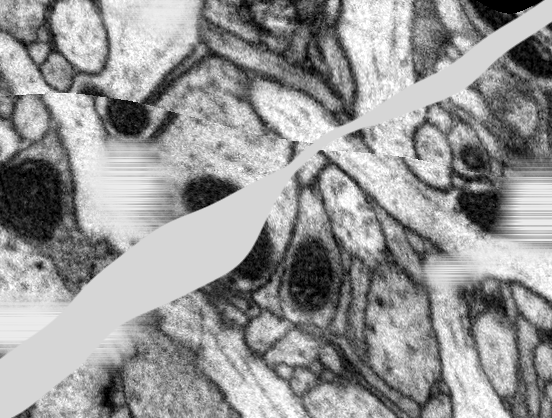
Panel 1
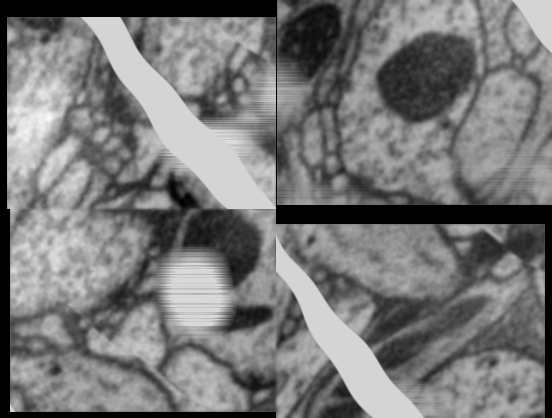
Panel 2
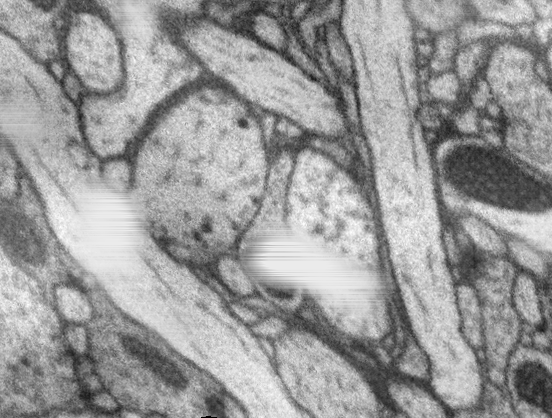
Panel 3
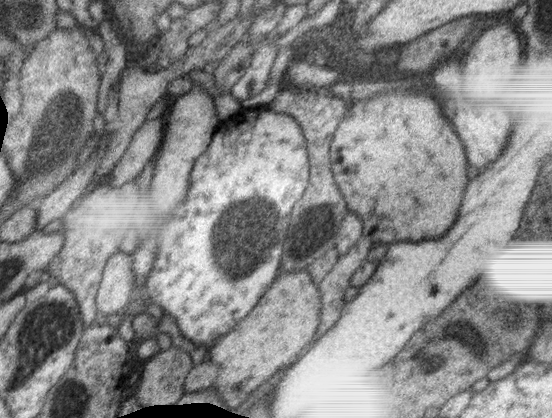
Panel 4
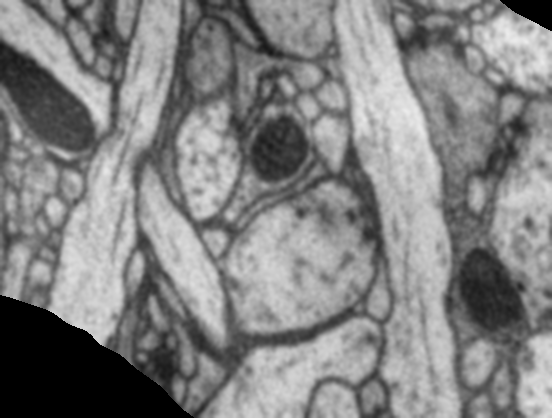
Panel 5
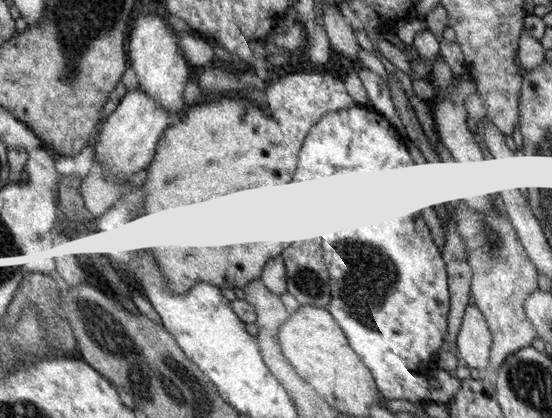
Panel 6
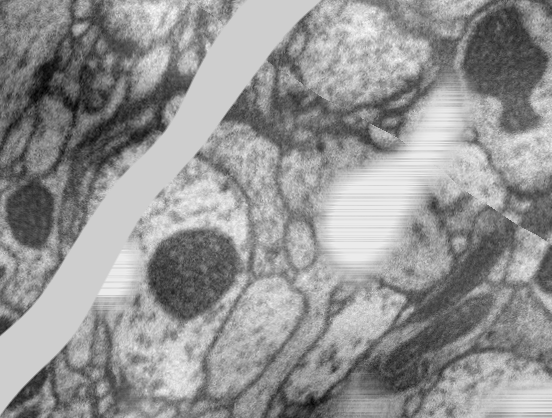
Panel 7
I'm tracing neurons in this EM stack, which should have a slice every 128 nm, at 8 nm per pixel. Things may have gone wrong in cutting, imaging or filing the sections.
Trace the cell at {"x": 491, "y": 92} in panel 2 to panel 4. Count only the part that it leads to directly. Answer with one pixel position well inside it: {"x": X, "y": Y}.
{"x": 263, "y": 343}

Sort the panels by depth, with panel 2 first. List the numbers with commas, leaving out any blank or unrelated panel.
2, 7, 6, 4, 3, 5, 1

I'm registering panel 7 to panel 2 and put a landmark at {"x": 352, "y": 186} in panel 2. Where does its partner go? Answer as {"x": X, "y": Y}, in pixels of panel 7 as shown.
{"x": 114, "y": 392}

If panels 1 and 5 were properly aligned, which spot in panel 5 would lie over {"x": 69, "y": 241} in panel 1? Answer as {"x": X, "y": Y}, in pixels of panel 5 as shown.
{"x": 459, "y": 244}

